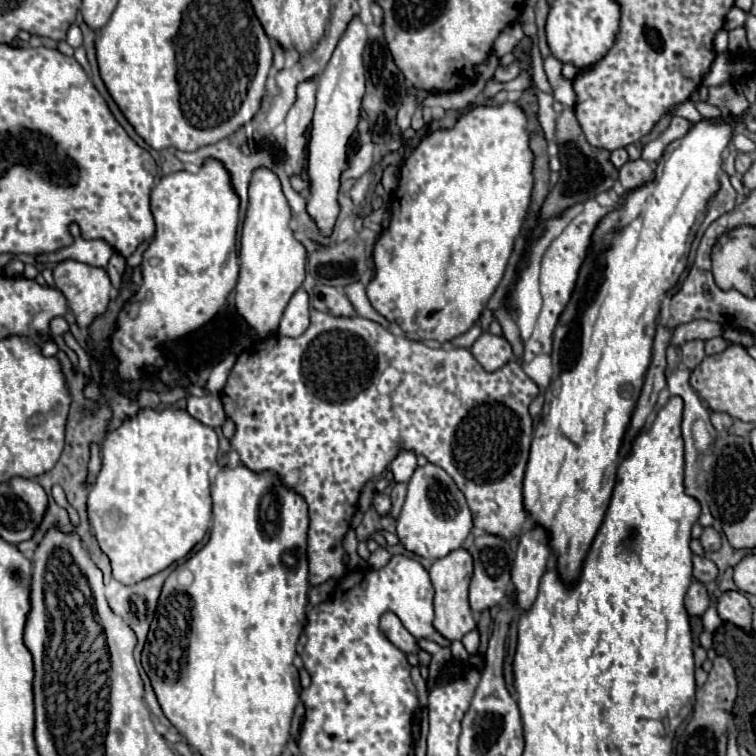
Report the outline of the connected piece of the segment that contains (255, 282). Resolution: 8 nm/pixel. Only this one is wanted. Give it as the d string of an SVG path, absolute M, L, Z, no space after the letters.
M257 169L249 185L249 205L243 223L241 251L239 251L241 275L235 289L237 313L247 321L251 339L255 341L277 333L281 315L289 299L305 279L307 253L305 247L293 237L289 221L291 209L281 191L277 175L271 173L269 169Z

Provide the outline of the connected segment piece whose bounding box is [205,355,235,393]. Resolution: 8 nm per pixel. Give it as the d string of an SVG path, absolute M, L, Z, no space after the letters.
M231 355L229 359L223 359L221 363L217 363L217 365L211 369L209 377L207 377L205 389L211 391L211 393L221 393L221 389L225 387L227 375L229 375L229 371L231 371L231 367L233 367L233 363L235 363L235 357L233 357L233 355Z

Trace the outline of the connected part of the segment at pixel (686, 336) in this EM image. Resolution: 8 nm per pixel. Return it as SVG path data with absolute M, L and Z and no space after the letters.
M697 319L697 321L691 321L691 323L685 323L685 325L679 325L675 331L673 331L673 339L671 343L681 347L685 341L691 341L691 339L701 339L701 341L707 341L707 339L713 339L717 335L721 335L723 329L719 323L715 321L709 321L709 319Z

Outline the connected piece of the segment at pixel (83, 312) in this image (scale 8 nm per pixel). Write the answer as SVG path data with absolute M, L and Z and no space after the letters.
M65 259L53 267L53 279L75 313L79 327L87 329L87 325L107 309L111 281L103 267Z

